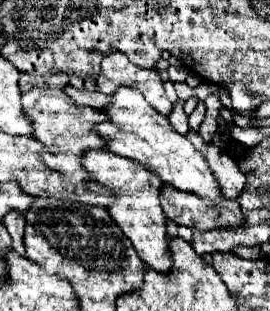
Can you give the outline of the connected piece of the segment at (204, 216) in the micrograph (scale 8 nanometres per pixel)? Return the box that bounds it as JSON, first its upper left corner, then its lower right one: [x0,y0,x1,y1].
[160,185,244,231]

